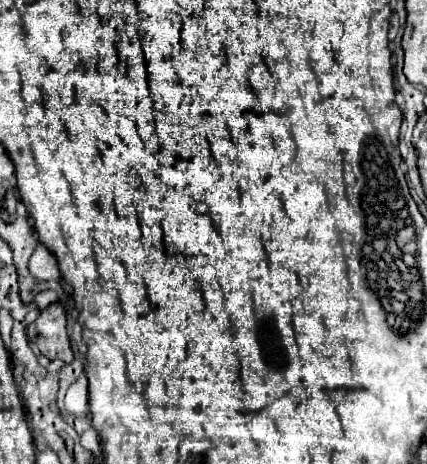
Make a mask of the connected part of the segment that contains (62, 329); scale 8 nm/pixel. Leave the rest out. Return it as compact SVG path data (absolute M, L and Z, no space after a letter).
M56 302L40 312L40 316L26 328L28 340L50 360L64 360L66 364L74 360L70 340L66 334L66 308Z

